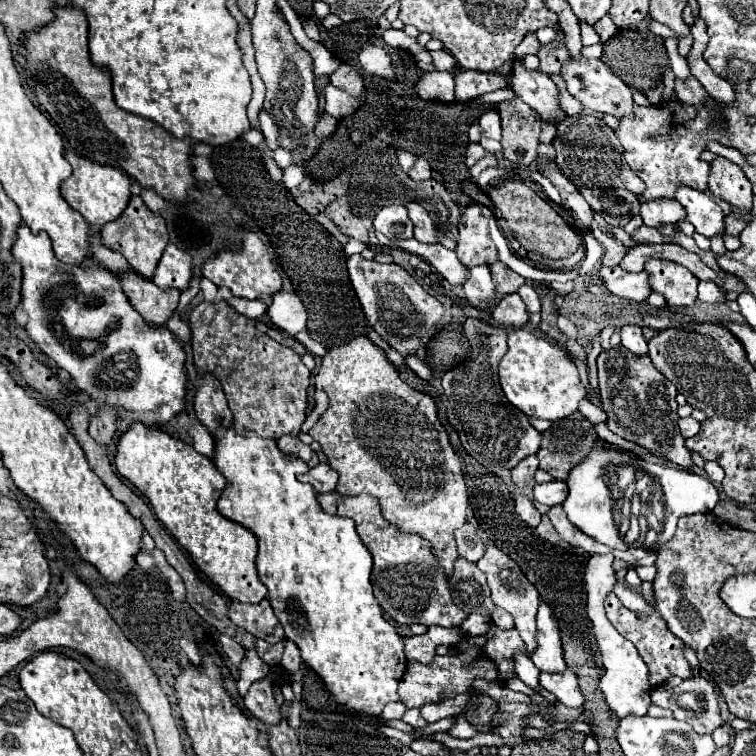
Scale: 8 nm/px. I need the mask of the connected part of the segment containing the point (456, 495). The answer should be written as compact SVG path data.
M358 336L342 348L330 348L322 358L316 374L316 388L324 390L330 398L328 410L312 426L310 436L320 442L328 464L338 472L338 492L344 496L370 494L380 500L382 516L398 526L402 532L418 534L432 544L432 554L446 576L452 574L454 562L458 560L454 528L466 522L468 490L460 470L460 460L454 454L448 434L438 420L436 404L428 394L410 388L386 360L380 348L372 348L372 342Z

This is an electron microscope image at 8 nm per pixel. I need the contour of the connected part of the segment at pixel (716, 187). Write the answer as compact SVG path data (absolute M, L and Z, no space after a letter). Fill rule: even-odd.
M716 156L716 160L710 162L708 188L728 204L734 204L738 208L752 208L754 194L750 180L738 164L730 162L724 156Z

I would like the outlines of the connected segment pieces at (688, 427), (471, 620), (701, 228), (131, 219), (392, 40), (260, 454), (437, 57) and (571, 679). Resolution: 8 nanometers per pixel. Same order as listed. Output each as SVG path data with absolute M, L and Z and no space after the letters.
M688 416L688 418L680 418L680 434L682 434L684 438L692 438L692 436L696 436L698 430L700 430L700 422L696 422L692 416Z
M470 614L470 616L460 624L460 628L462 628L462 632L468 634L468 636L478 636L478 634L486 634L488 628L490 628L490 624L492 624L490 618L484 618L484 616L480 616L480 614Z
M678 186L674 198L684 206L686 220L694 224L696 232L708 238L724 232L724 212L710 196L690 186Z
M132 196L126 212L122 212L122 216L118 220L102 226L102 240L108 248L124 254L128 264L134 270L138 270L138 274L152 278L160 256L162 256L164 248L168 246L168 230L166 230L166 222L162 216L154 214L140 196Z
M388 28L388 30L384 30L382 38L384 38L384 42L386 42L388 46L394 46L394 48L404 48L404 50L410 50L410 52L414 52L414 54L420 50L418 42L416 42L414 38L408 38L402 30Z
M218 426L218 432L214 432L214 464L216 468L220 470L220 474L226 478L226 488L218 500L218 510L222 516L226 516L228 520L234 520L246 528L250 528L256 536L258 536L258 576L260 580L264 580L266 588L268 588L268 600L278 616L278 620L282 622L284 626L284 632L286 632L286 638L288 640L294 640L300 648L300 654L302 654L302 660L324 680L326 688L334 694L334 698L348 706L350 710L356 710L356 712L364 712L364 714L370 714L370 716L378 716L382 712L382 708L388 704L388 702L398 702L398 682L406 670L406 656L404 656L404 644L398 636L398 632L394 630L394 626L384 618L382 614L382 608L378 606L376 598L374 598L374 592L372 592L372 582L370 582L370 574L372 574L372 556L368 552L368 548L362 544L360 536L356 534L356 524L352 518L342 518L342 516L330 516L326 514L320 506L318 506L318 494L314 488L310 488L310 484L302 484L296 476L304 474L310 470L310 466L298 458L298 456L286 456L282 450L278 450L278 444L276 440L270 440L270 438L260 438L256 432L244 432L244 436L238 436L238 432L232 428L232 426Z
M440 50L440 52L432 52L432 64L436 66L436 70L454 70L456 68L456 60L450 52Z
M566 670L562 674L542 672L540 680L542 680L542 688L552 692L558 698L558 702L572 706L572 708L582 708L584 698L580 694L578 680L576 680L576 674L572 670Z

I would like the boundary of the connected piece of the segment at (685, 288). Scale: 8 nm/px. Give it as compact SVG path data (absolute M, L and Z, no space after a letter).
M656 260L646 262L644 270L650 274L650 288L662 294L668 306L692 306L698 298L698 278L678 262Z

